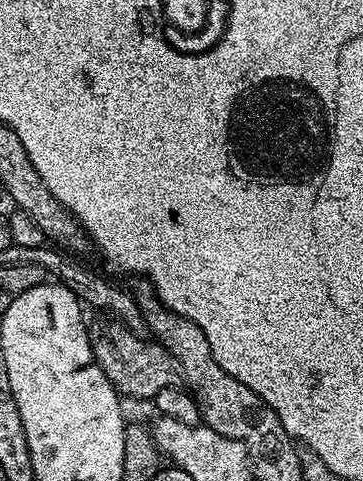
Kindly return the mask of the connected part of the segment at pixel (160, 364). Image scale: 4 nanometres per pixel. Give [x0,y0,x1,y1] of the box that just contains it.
[93,326,177,402]

